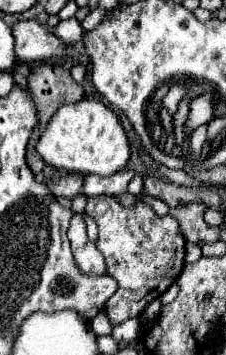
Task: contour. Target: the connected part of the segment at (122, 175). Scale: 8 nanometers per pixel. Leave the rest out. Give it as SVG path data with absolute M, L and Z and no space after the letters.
M119 170L115 176L87 176L83 194L89 194L89 196L101 196L101 194L113 196L113 194L125 192L127 184L129 184L129 180L133 176L135 176L133 170Z

